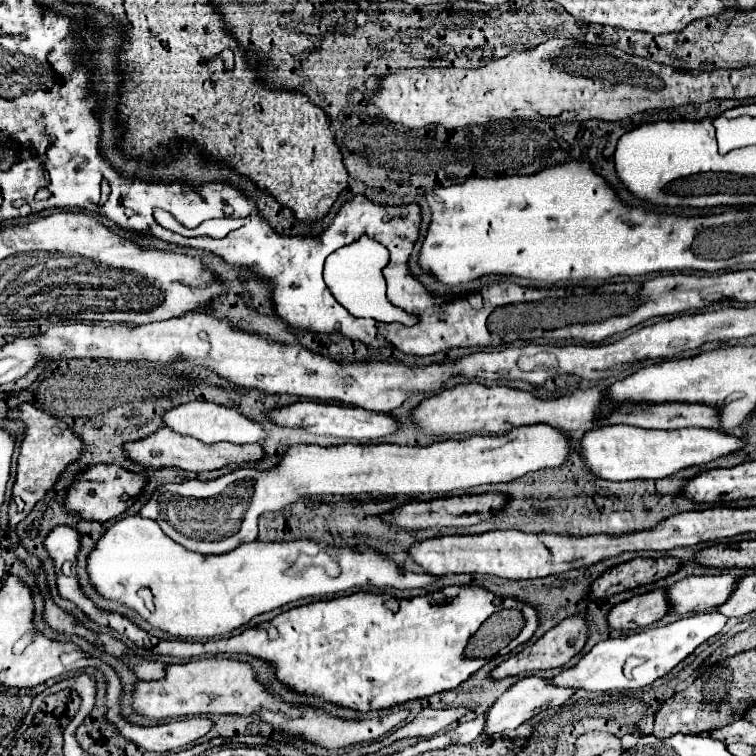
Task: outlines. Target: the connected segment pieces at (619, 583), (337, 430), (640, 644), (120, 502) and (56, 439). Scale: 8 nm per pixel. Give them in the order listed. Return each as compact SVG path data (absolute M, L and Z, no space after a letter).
M637 557L633 561L621 563L609 571L603 573L593 585L591 585L591 597L593 599L605 599L621 591L629 591L641 585L655 583L667 575L673 575L683 565L677 557L657 557L657 559L643 559Z
M301 401L283 409L275 409L269 413L269 419L281 427L303 427L309 433L333 435L351 443L367 443L373 439L381 439L395 433L397 429L397 421L389 413L371 413L361 407L341 407L341 405L325 405L311 401Z
M713 611L713 613L683 617L683 619L663 625L663 627L643 629L635 635L599 641L589 653L585 653L585 657L581 657L581 661L575 667L563 669L553 679L553 683L573 687L573 689L587 689L587 691L647 687L653 681L657 681L659 677L667 675L677 663L681 663L685 657L689 657L709 637L717 635L725 627L725 623L727 623L727 617Z
M93 465L89 467L69 489L65 507L69 511L79 513L83 519L91 521L109 521L125 513L143 493L147 485L147 475L143 473L131 473L119 465Z
M23 403L19 409L9 413L11 417L25 423L25 437L21 443L21 453L17 459L17 479L41 479L41 491L49 491L53 483L65 473L65 469L79 461L85 451L85 443L81 435L69 429L67 423L55 419L53 415L35 409L29 403Z

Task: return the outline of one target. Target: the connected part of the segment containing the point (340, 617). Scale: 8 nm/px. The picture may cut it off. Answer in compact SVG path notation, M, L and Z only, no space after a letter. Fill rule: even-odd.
M451 585L445 589L439 589L435 593L423 593L411 599L403 599L395 605L395 609L387 607L387 601L391 601L393 595L387 593L351 593L345 597L329 599L329 601L315 601L309 605L295 607L291 611L285 611L287 615L277 615L273 621L251 627L239 635L233 635L229 639L219 639L219 641L205 641L205 643L195 643L195 641L165 641L157 639L149 633L145 633L145 645L147 649L159 653L159 655L175 655L175 657L197 657L205 653L235 653L237 649L247 655L257 655L261 659L267 659L271 665L277 669L277 677L289 685L293 691L301 695L317 695L327 701L333 701L343 707L359 709L359 711L379 711L393 707L397 703L405 703L411 699L419 697L429 697L441 691L451 691L459 687L463 681L467 681L475 671L479 671L487 659L467 659L465 657L465 647L469 639L477 633L479 625L493 613L501 609L519 609L523 611L525 617L537 617L539 627L539 613L535 607L513 599L513 597L499 597L493 595L491 591L475 585ZM453 597L455 601L451 605L441 605L433 607L429 605L429 599L445 599ZM275 627L279 631L279 639L271 641L267 637L267 629Z

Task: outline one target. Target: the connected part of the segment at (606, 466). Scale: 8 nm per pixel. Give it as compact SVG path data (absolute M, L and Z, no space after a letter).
M609 425L597 427L585 433L581 439L581 455L591 469L601 479L609 481L631 481L631 479L663 479L671 477L681 469L693 465L705 465L719 457L731 455L743 449L745 439L723 433L719 429L675 429L675 431L655 431L641 429L633 425Z

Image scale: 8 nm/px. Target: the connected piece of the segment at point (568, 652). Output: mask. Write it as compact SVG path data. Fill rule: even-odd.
M577 613L573 617L563 619L557 627L553 627L551 631L547 631L535 645L525 647L521 653L509 657L507 661L503 661L501 665L497 665L491 671L493 679L503 679L503 677L511 677L511 675L523 675L523 673L533 673L533 671L541 671L541 669L553 669L553 667L563 667L573 655L577 655L589 637L589 625L587 625L587 617L583 613Z

